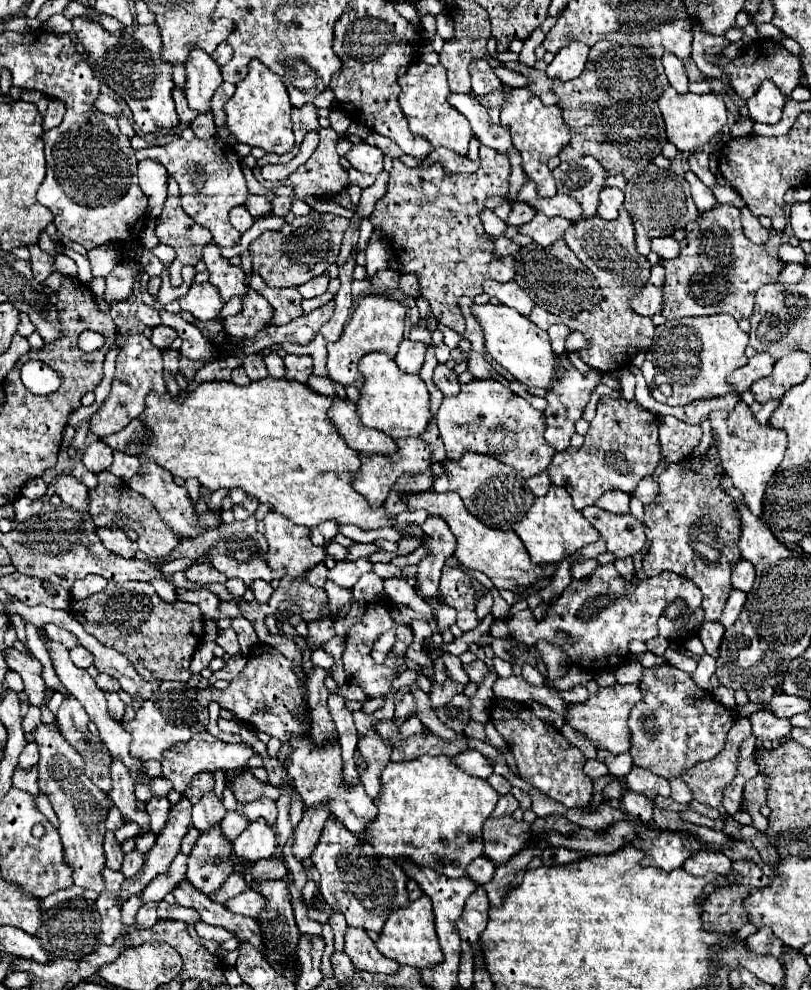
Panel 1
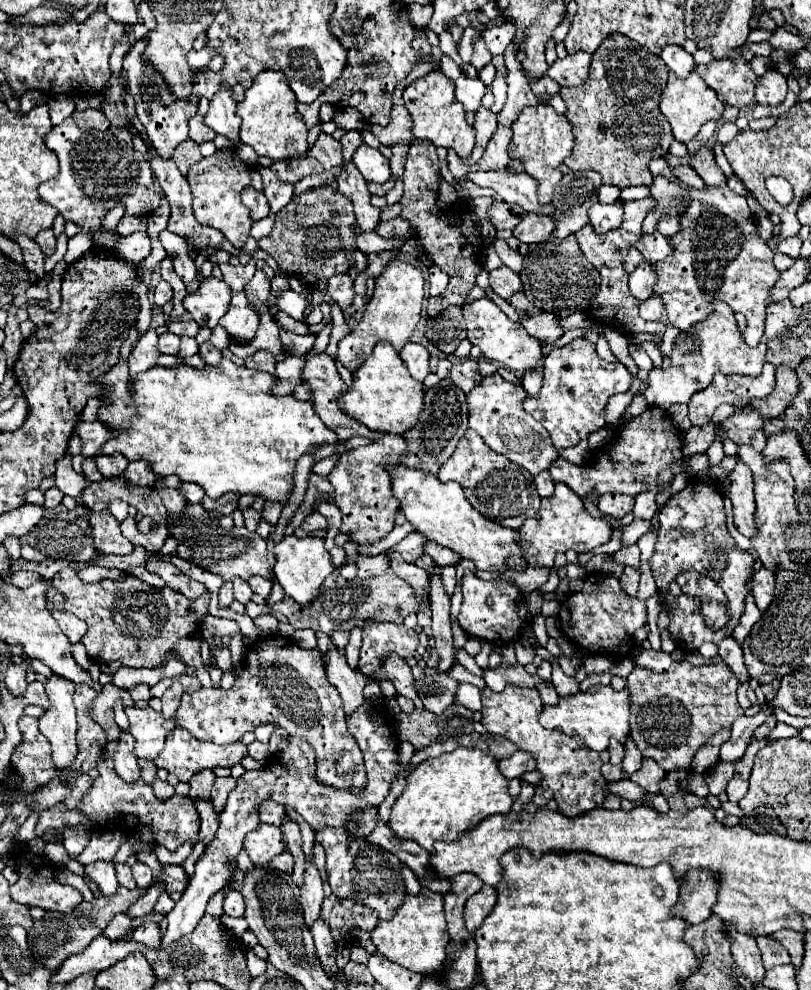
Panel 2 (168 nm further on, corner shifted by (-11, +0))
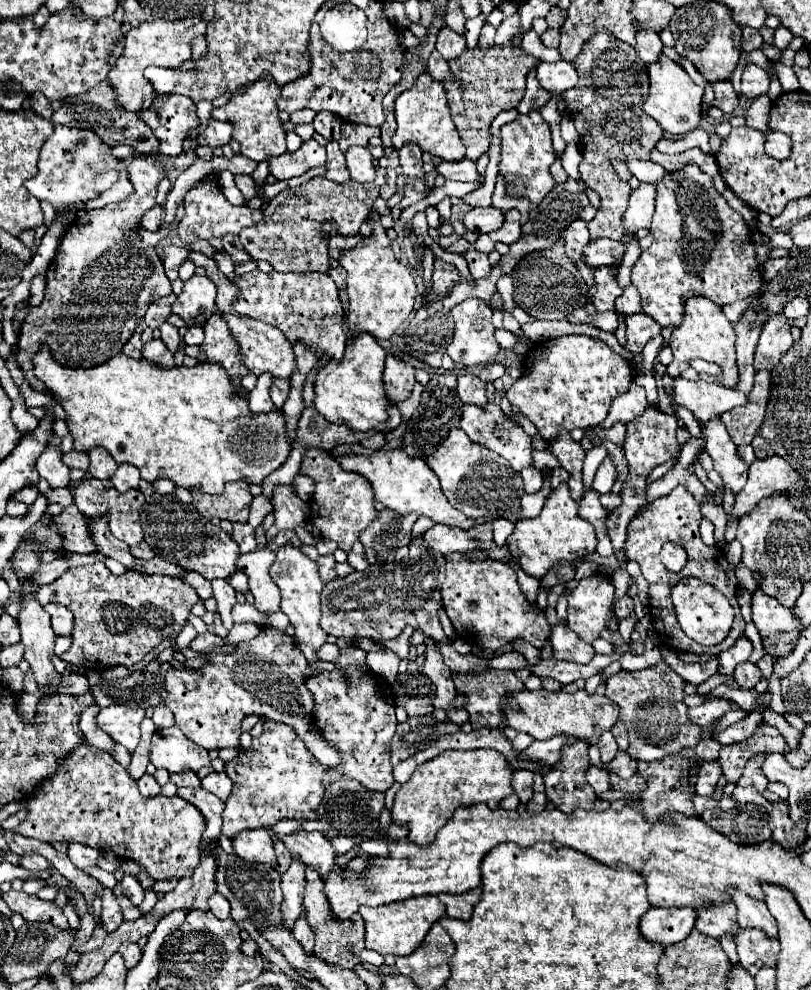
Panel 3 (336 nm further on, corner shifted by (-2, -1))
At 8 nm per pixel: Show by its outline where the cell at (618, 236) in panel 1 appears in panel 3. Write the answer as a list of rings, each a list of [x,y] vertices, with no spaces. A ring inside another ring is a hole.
[[[641,183],[629,197],[629,209],[625,211],[623,225],[627,231],[637,233],[641,227],[649,227],[653,217],[653,203],[655,203],[655,185]]]

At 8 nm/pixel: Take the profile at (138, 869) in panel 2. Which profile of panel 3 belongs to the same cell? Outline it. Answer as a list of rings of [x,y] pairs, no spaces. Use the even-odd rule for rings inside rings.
[[[125,875],[123,881],[121,881],[121,887],[125,891],[125,895],[131,899],[133,905],[139,905],[143,901],[143,895],[145,895],[145,889],[139,885],[139,881],[135,881],[133,877]]]

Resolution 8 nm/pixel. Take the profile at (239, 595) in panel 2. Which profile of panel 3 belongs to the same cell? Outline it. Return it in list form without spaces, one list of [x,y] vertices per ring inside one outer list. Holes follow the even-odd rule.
[[[215,579],[211,581],[213,585],[213,597],[217,601],[217,613],[221,615],[221,621],[227,629],[233,627],[233,619],[231,619],[231,609],[235,605],[235,589],[223,581],[223,579]]]

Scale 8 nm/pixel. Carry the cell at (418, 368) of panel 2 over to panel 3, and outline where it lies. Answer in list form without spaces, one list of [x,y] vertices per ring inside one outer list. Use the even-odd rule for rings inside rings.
[[[387,355],[383,385],[385,385],[385,395],[391,403],[405,401],[411,395],[411,389],[415,385],[415,369],[409,363],[401,361],[399,357]]]

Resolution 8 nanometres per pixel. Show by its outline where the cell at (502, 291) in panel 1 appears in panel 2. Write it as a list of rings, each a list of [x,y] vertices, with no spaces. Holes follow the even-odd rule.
[[[502,266],[502,268],[490,272],[490,288],[498,296],[502,296],[504,300],[510,300],[516,292],[522,290],[522,282],[520,282],[520,276],[516,272]]]

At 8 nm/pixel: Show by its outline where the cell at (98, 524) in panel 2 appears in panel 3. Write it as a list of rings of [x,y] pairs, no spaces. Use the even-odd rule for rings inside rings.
[[[75,505],[65,507],[51,521],[59,527],[63,535],[63,549],[67,553],[93,553],[95,545],[91,543],[91,535],[87,531],[87,517],[79,515]]]

